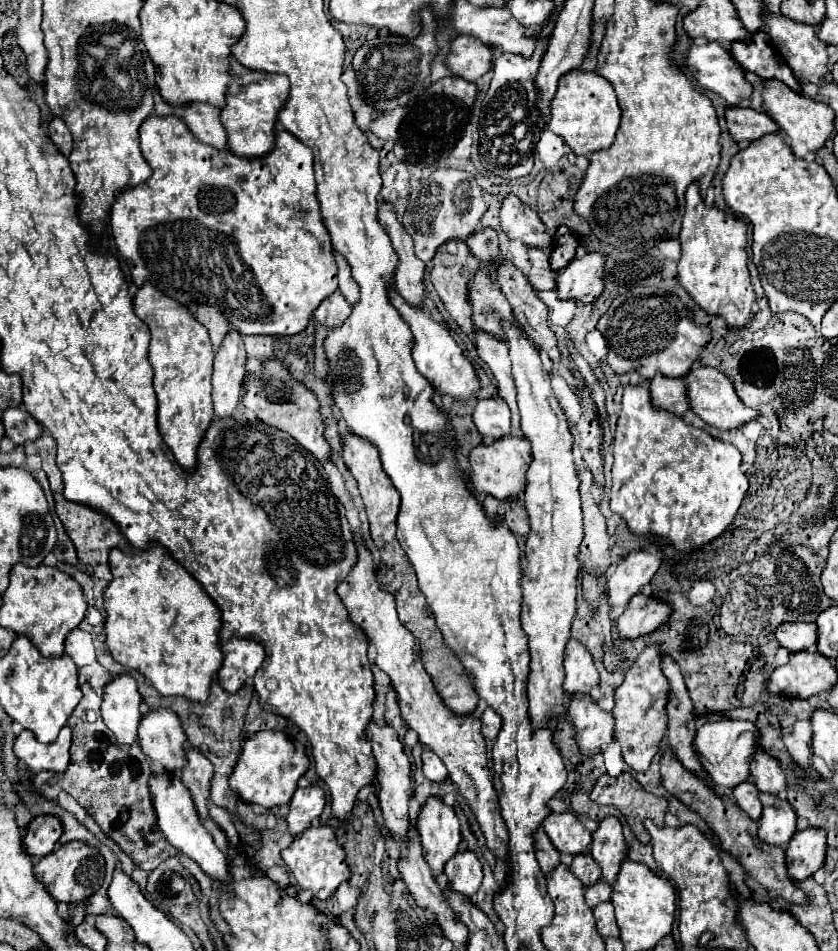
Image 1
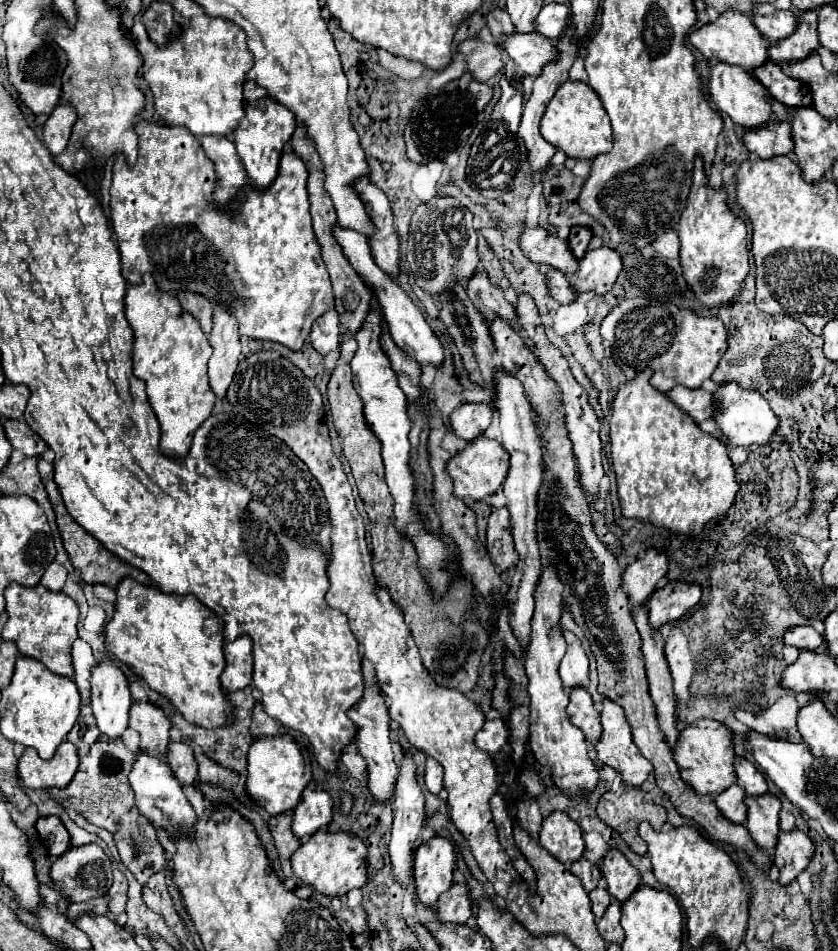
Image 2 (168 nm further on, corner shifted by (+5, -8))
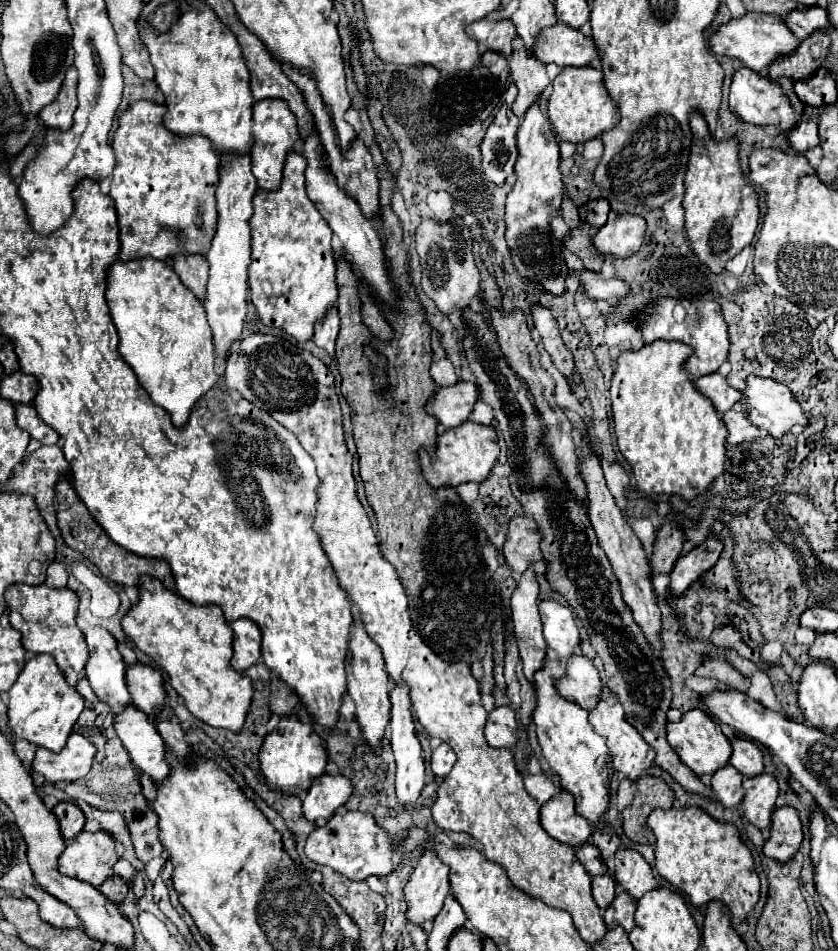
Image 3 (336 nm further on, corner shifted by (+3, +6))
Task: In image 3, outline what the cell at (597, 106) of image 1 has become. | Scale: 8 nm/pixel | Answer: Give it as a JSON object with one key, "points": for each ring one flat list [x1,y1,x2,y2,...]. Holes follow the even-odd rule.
{"points":[[565,67,553,79,553,95,549,97,549,117,561,141,583,143,619,123,619,111,603,85,603,73,593,67]]}

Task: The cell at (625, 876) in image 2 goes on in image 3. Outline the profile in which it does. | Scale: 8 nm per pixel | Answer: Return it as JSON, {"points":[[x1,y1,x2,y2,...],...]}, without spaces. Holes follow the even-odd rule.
{"points":[[619,849,615,853,615,877,633,899,639,899,647,891,659,887,649,863,639,851,633,849]]}

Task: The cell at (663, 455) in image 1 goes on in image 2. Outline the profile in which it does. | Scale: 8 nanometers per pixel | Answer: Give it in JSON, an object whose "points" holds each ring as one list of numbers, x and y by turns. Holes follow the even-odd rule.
{"points":[[641,371,633,381,621,383,611,411,611,461,617,475,617,493,621,515,641,519,653,527,669,529,677,535,697,537,713,519,727,515,735,503,739,483,725,445,709,433,703,433,695,421,673,405,665,393,649,385,651,371]]}

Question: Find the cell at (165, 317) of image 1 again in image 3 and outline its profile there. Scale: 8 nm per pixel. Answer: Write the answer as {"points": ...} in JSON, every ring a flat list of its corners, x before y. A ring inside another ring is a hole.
{"points":[[143,257,143,261,115,261,107,269,107,303,111,309,113,323,119,333,119,353,137,373,139,383,151,399,171,413,175,425,183,427,189,413,199,397,203,397,215,383,217,375,213,371,213,341,211,329,207,325,207,315,203,303,181,283,179,275,167,261,155,261,153,257]]}

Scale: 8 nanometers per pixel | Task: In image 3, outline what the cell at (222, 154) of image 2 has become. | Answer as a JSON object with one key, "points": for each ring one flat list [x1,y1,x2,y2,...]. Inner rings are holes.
{"points":[[231,157,231,163,219,167,217,185,217,231,207,253,211,265,211,275,207,283,205,309,209,327,213,331,213,345,217,353,227,353,231,343,239,339,243,329,243,319,247,313,247,269,251,265,251,227,249,219,253,215,253,195,257,193,257,181,251,173,249,157]]}

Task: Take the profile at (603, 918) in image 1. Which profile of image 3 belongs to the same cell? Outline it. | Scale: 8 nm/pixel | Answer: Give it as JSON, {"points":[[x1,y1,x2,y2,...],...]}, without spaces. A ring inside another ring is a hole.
{"points":[[621,891,621,893,615,895,609,909,605,909,603,919,605,919,607,927,621,925,629,933,633,929,633,925,635,925,633,913,635,913,635,899,631,895,627,895,625,891]]}

